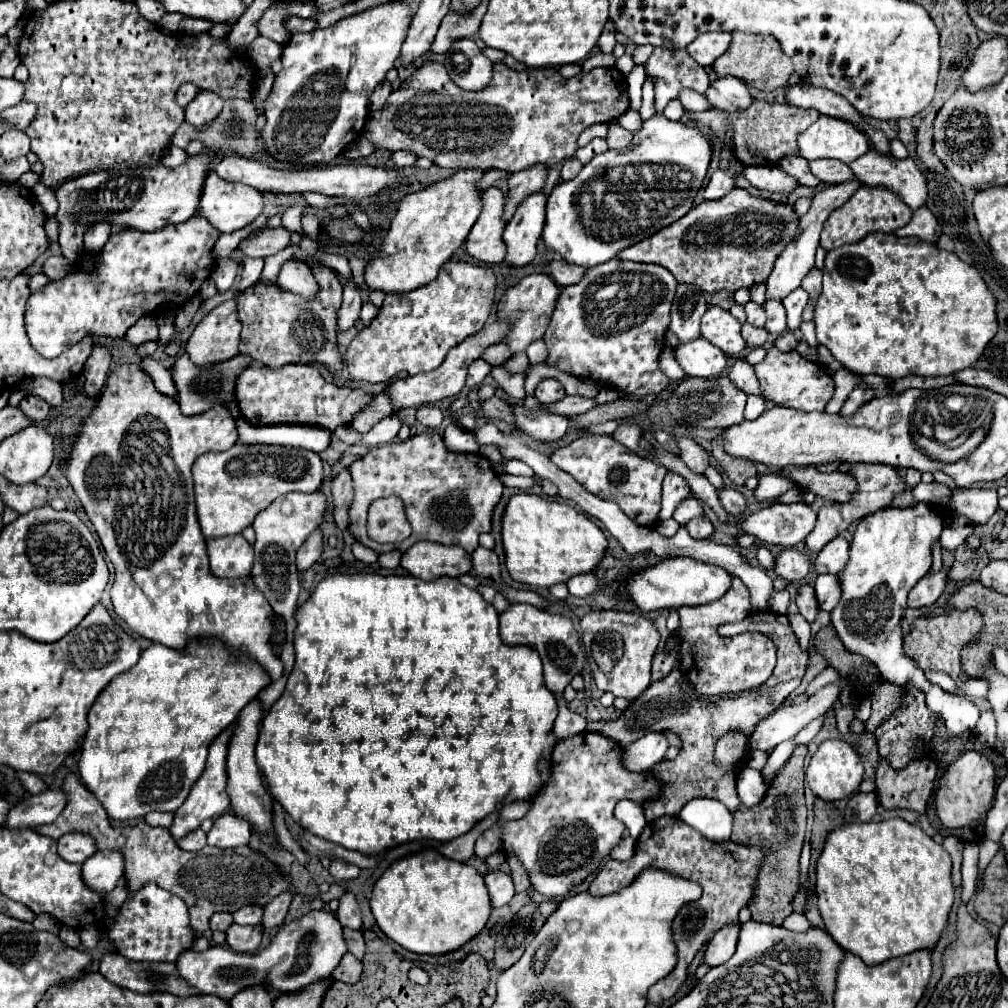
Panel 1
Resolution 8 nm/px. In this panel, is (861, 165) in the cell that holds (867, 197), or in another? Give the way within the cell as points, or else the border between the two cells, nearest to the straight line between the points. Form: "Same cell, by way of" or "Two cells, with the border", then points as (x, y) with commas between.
Two cells, with the border (865, 184), (872, 187), (886, 188), (890, 192), (894, 192), (914, 211)

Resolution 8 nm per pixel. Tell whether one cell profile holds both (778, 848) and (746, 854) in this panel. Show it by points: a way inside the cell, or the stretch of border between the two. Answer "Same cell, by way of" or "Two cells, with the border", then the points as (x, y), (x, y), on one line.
Two cells, with the border (730, 839), (741, 844), (752, 843), (752, 845), (767, 846), (765, 863), (759, 872), (754, 896), (748, 906)

